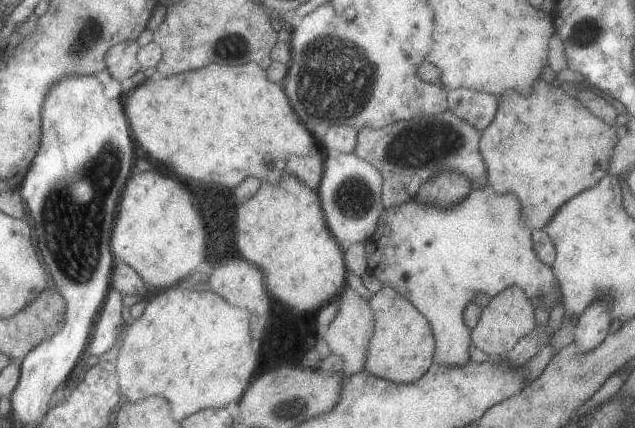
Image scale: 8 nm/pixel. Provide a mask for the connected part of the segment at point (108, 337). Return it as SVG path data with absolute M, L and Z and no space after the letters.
M114 287L109 292L107 303L96 323L96 329L90 343L89 349L93 355L105 355L107 351L111 351L119 343L118 339L123 333L126 321L125 315L123 315L123 311L125 311L123 297L124 295Z

